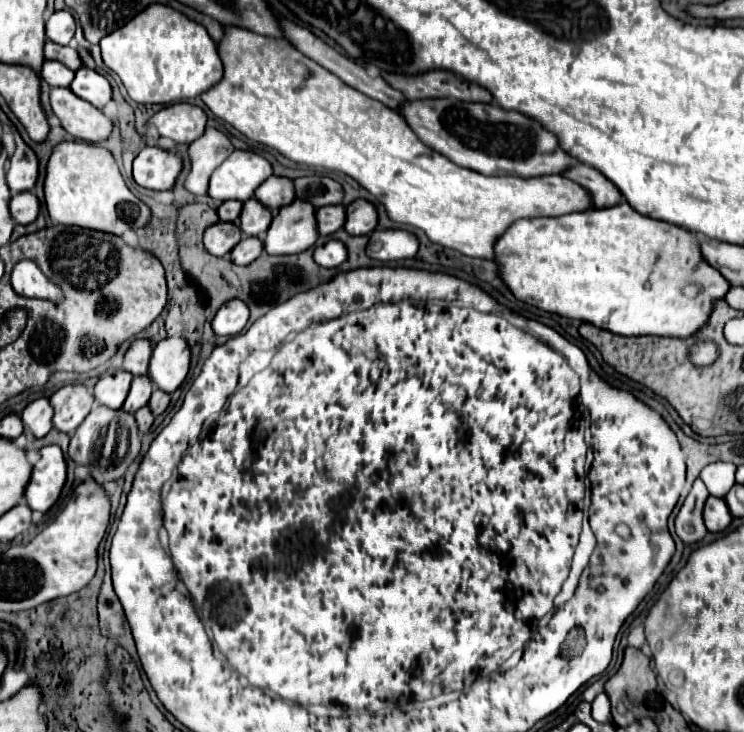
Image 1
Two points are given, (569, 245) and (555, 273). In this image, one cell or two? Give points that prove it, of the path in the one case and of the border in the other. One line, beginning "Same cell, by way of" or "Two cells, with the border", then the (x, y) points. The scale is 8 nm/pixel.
Same cell, by way of (551, 255)

